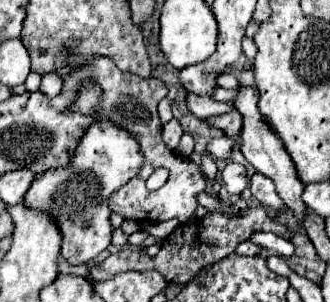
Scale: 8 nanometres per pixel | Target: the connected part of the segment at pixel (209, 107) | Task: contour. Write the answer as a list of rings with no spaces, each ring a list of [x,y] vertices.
[[[188,95],[188,97],[194,97],[194,105],[190,105],[190,111],[198,117],[198,119],[206,119],[210,115],[222,115],[222,113],[228,113],[232,111],[232,103],[216,103],[216,101],[210,101],[208,97],[198,97],[198,95]]]

